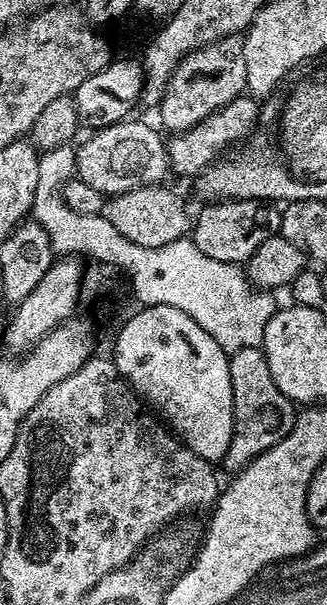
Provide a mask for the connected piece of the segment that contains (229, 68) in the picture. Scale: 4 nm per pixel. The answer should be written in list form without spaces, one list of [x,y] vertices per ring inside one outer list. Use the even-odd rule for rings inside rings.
[[[241,34],[229,35],[207,47],[188,53],[179,61],[172,77],[166,83],[162,102],[156,107],[159,117],[162,118],[161,126],[167,132],[170,130],[170,133],[181,133],[192,129],[246,91],[248,69],[244,69],[242,41]]]

